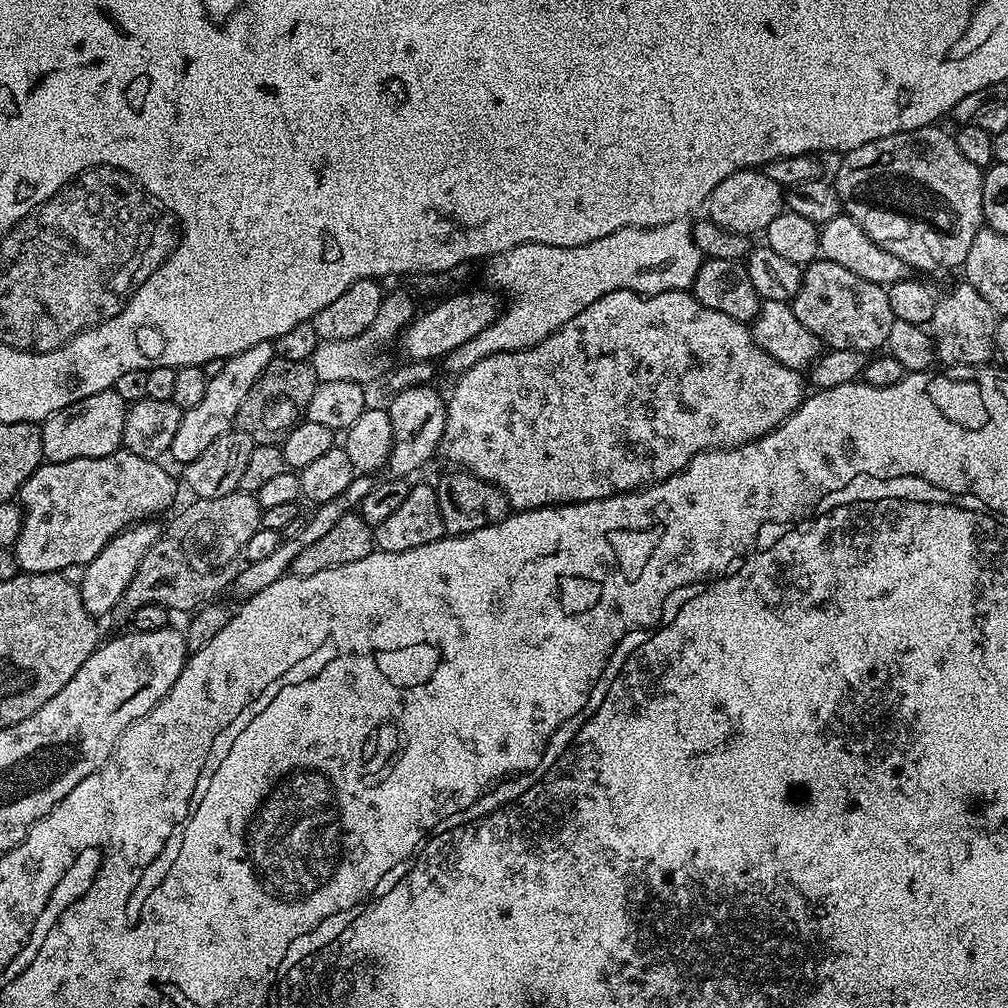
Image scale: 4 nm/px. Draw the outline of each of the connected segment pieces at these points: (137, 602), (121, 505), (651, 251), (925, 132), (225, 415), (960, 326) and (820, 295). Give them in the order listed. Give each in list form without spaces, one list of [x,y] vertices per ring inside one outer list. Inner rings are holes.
[[[239,490],[223,495],[220,498],[193,499],[192,504],[182,509],[168,524],[165,523],[160,537],[146,550],[146,558],[138,562],[138,570],[134,570],[134,578],[130,578],[130,586],[126,586],[126,594],[119,602],[125,613],[138,610],[138,606],[157,604],[176,612],[192,612],[205,603],[213,601],[223,589],[231,585],[238,571],[234,560],[241,557],[251,535],[260,528],[262,509],[255,495]]]
[[[123,450],[106,458],[78,458],[70,462],[41,464],[34,474],[30,474],[30,478],[26,478],[18,493],[24,521],[14,545],[17,569],[24,574],[63,573],[66,566],[89,564],[100,553],[102,546],[106,546],[106,542],[110,542],[110,538],[117,536],[123,528],[151,521],[159,512],[166,511],[176,496],[176,484],[162,465]]]
[[[688,220],[666,222],[657,228],[623,228],[614,234],[606,234],[606,238],[598,238],[594,242],[573,248],[546,246],[538,242],[510,246],[510,250],[502,250],[487,257],[483,265],[485,278],[493,284],[489,285],[506,297],[499,318],[490,326],[486,326],[486,330],[482,330],[478,338],[462,342],[462,346],[458,346],[447,356],[446,364],[452,374],[459,374],[474,366],[474,362],[482,362],[482,358],[487,356],[499,352],[517,352],[534,346],[562,326],[566,326],[566,322],[570,322],[574,314],[582,314],[582,310],[586,310],[590,302],[598,302],[598,298],[614,290],[630,290],[637,292],[639,296],[653,296],[663,292],[682,292],[691,289],[701,263],[702,257],[692,237],[692,224]]]
[[[929,126],[890,134],[843,153],[841,160],[844,161],[836,168],[834,183],[843,215],[854,218],[854,222],[858,222],[882,250],[888,250],[912,270],[921,268],[924,272],[940,272],[943,268],[963,266],[970,242],[974,242],[974,234],[978,234],[984,224],[984,172],[962,155],[951,131],[943,132],[940,126]]]
[[[271,340],[258,342],[258,346],[250,346],[250,350],[242,350],[242,354],[230,356],[224,361],[222,370],[216,377],[208,378],[206,394],[199,400],[198,406],[183,409],[178,430],[174,433],[174,442],[170,442],[168,452],[180,466],[194,462],[219,438],[220,435],[233,431],[238,409],[246,402],[246,394],[250,394],[250,386],[262,378],[262,370],[277,359],[276,346]]]
[[[959,282],[949,290],[945,296],[941,295],[934,306],[934,318],[930,325],[931,335],[934,337],[935,359],[944,364],[956,364],[955,366],[984,366],[996,352],[996,325],[998,313],[992,309],[990,302],[974,290],[966,282]]]
[[[817,258],[807,265],[800,277],[798,294],[790,303],[794,318],[829,349],[872,354],[886,345],[893,322],[887,287],[850,274],[838,262]]]

